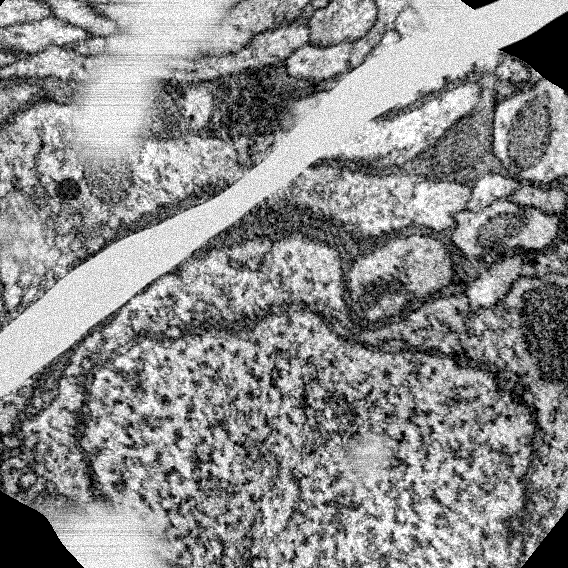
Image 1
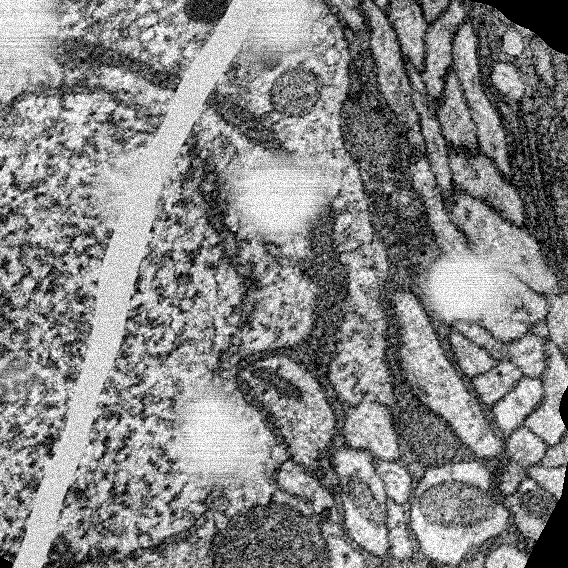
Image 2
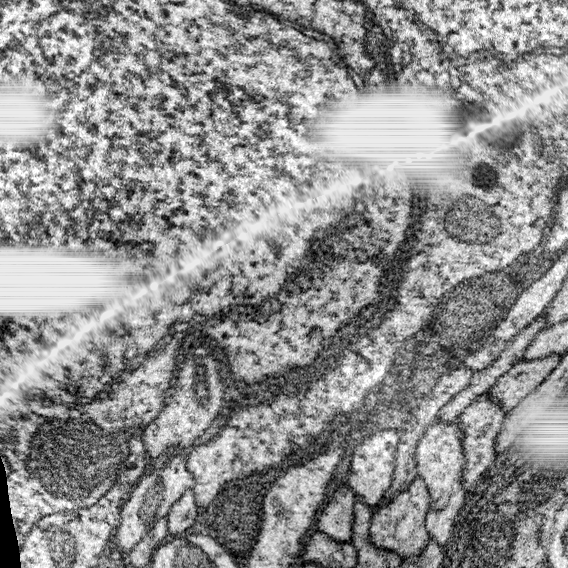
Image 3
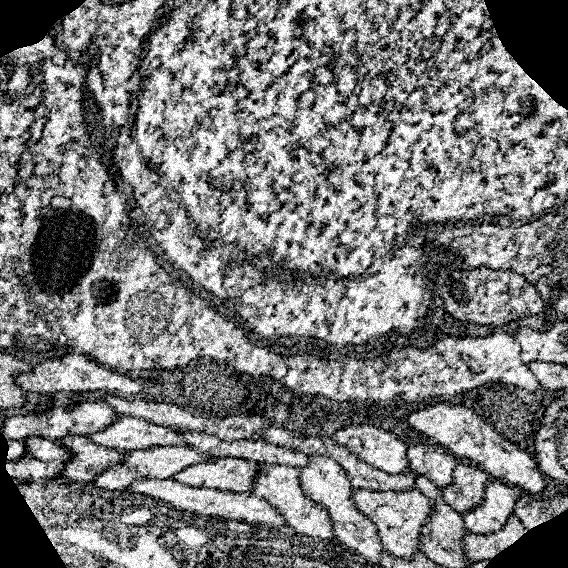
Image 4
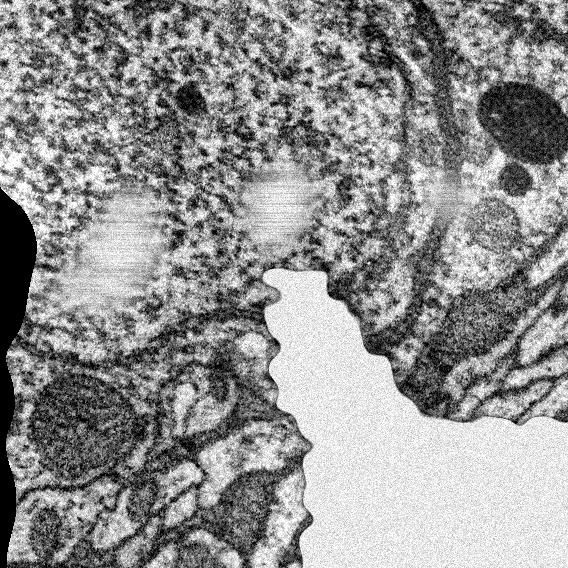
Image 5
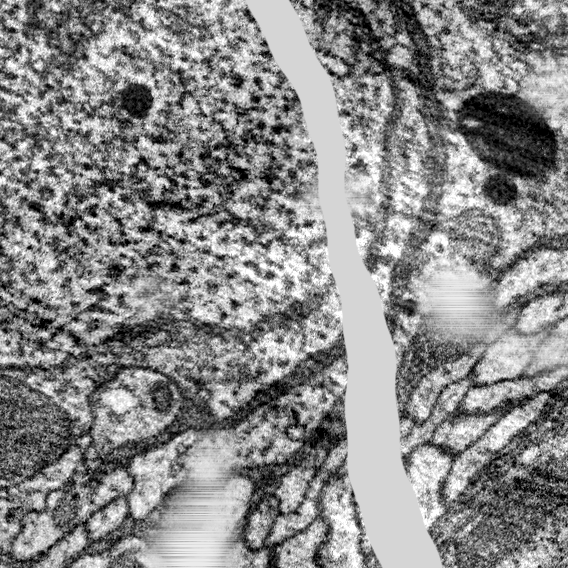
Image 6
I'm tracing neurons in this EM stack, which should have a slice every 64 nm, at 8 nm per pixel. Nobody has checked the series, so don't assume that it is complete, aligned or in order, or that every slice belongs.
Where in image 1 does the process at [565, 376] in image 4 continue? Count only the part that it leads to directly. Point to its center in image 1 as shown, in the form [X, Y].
[485, 189]

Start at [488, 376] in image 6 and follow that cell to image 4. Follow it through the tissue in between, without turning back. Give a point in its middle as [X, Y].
[128, 434]

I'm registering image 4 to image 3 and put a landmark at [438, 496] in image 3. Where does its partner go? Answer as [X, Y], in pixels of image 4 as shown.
[344, 512]

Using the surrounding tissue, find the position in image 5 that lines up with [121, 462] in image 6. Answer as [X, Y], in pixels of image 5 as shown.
[188, 462]

